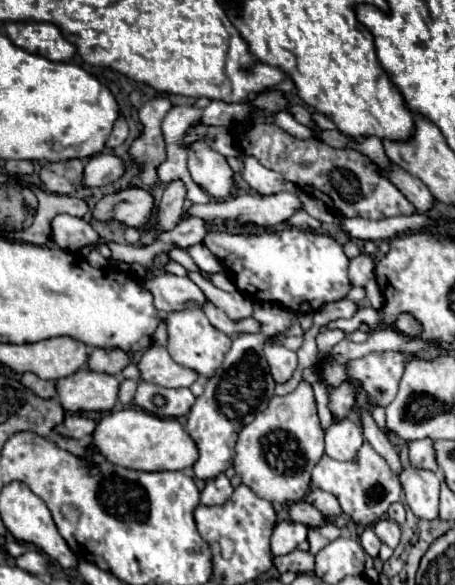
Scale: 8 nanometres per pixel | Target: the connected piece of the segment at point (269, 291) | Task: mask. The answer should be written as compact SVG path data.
M286 227L262 235L230 235L226 229L208 233L204 245L224 263L234 277L236 287L250 299L280 303L294 313L316 313L320 307L346 297L352 287L348 281L348 257L342 247L328 235L304 233Z

